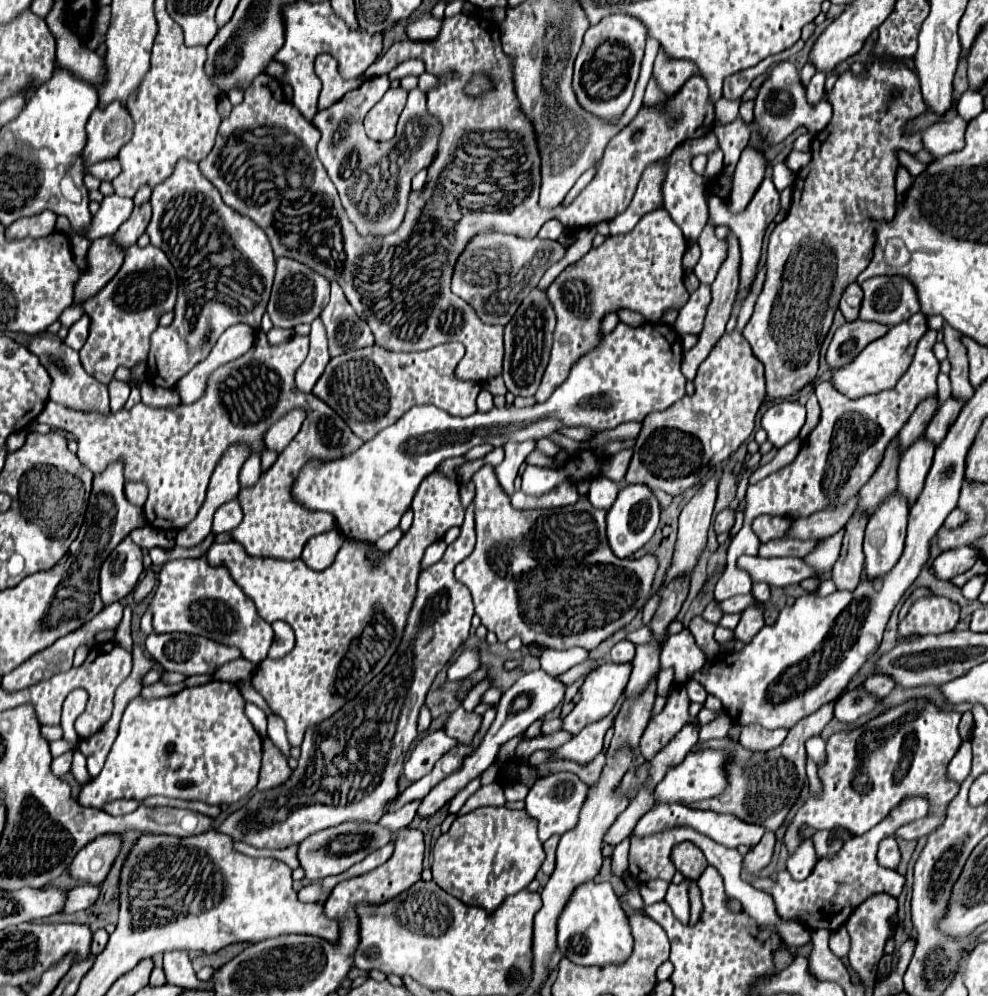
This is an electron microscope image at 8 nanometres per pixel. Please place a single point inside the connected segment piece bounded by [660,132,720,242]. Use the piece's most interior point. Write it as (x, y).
(684, 194)

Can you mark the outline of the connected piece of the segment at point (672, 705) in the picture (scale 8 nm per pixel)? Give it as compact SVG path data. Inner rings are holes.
M674 690L668 696L664 710L650 720L648 728L642 734L638 750L646 760L652 760L666 746L666 742L670 742L674 734L678 734L684 724L696 720L688 714L688 704L690 698L686 690Z

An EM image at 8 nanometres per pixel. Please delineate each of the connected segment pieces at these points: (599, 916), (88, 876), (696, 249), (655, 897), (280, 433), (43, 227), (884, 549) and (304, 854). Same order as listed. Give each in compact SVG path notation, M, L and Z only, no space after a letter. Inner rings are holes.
M588 882L574 892L558 920L558 950L562 958L578 966L608 966L626 962L634 948L628 914L622 910L620 900L608 882Z
M112 834L96 838L94 842L90 842L90 846L84 846L76 854L74 862L70 864L70 876L78 882L88 882L92 886L98 886L106 878L118 850L120 850L118 836Z
M690 244L688 250L686 250L686 254L684 254L684 270L692 272L692 268L698 262L698 258L700 258L700 246L698 244Z
M652 880L652 882L642 884L640 886L640 894L644 898L644 904L646 906L652 906L652 904L664 900L666 888L668 888L668 882L662 882L662 880Z
M292 410L292 414L286 414L286 418L276 422L266 432L266 438L264 438L266 446L280 454L290 444L290 440L298 434L302 420L304 420L304 410Z
M44 210L32 218L20 218L14 224L6 226L6 238L40 238L46 236L50 232L54 232L54 224L56 224L56 214L50 210Z
M896 492L868 520L866 536L864 536L864 554L866 554L866 574L868 574L868 580L882 578L884 574L888 574L898 564L898 558L902 556L902 550L904 550L904 540L906 540L908 510L910 508L908 508L906 500Z
M344 822L344 824L338 824L334 828L326 828L318 834L312 834L310 838L306 838L298 848L300 866L304 868L308 880L322 880L330 874L340 874L340 872L348 870L352 864L364 860L368 854L386 846L390 842L390 838L392 838L392 834L378 824L372 824L372 822Z

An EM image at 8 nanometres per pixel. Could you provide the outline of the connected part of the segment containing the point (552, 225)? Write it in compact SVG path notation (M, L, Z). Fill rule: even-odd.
M552 218L552 220L548 220L542 228L540 228L540 232L538 232L538 236L540 238L552 238L552 240L556 240L556 238L560 238L562 236L562 232L564 232L564 226L560 224L560 220L556 218Z

